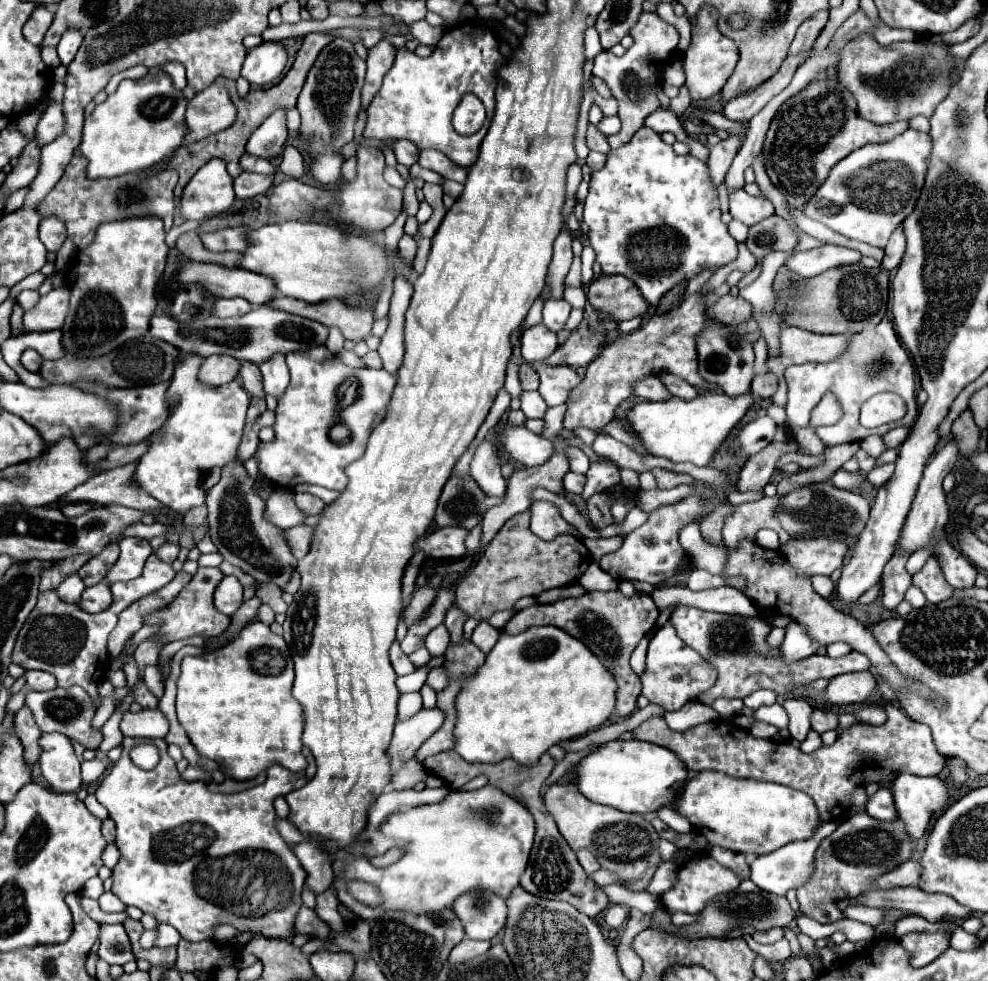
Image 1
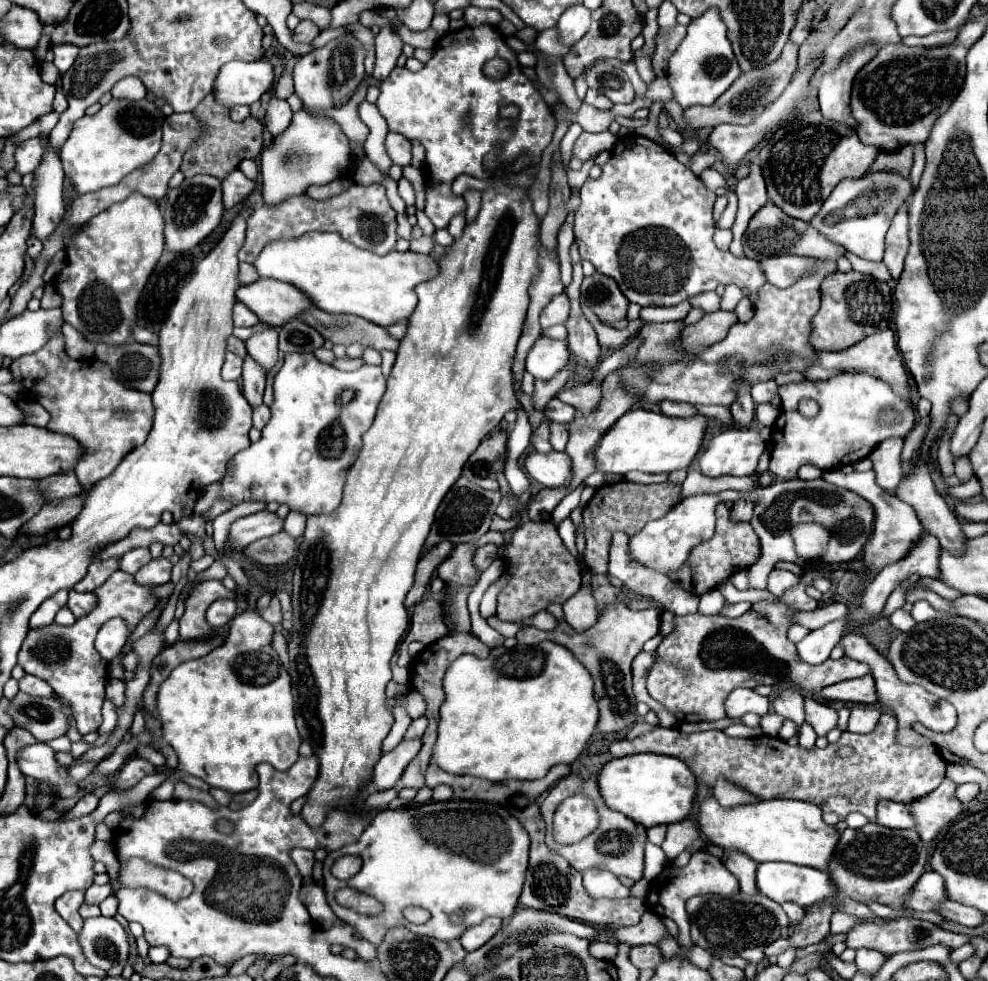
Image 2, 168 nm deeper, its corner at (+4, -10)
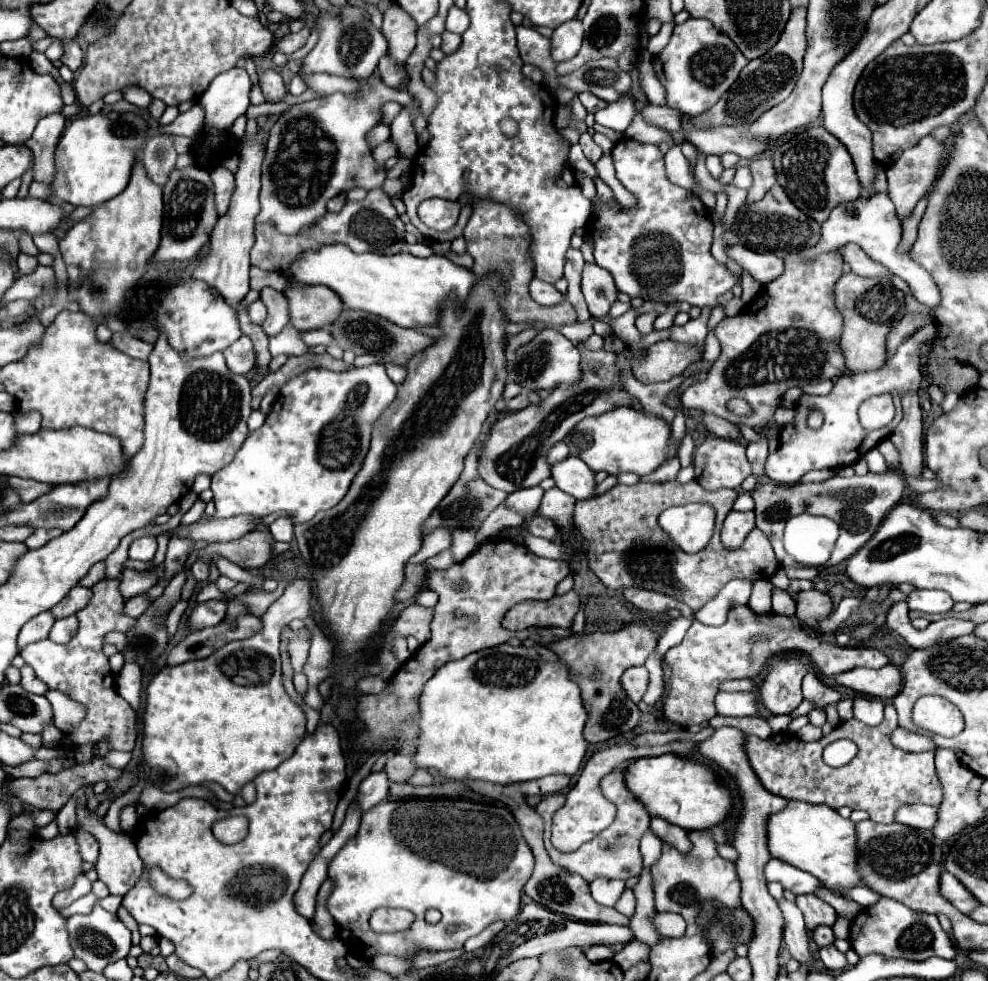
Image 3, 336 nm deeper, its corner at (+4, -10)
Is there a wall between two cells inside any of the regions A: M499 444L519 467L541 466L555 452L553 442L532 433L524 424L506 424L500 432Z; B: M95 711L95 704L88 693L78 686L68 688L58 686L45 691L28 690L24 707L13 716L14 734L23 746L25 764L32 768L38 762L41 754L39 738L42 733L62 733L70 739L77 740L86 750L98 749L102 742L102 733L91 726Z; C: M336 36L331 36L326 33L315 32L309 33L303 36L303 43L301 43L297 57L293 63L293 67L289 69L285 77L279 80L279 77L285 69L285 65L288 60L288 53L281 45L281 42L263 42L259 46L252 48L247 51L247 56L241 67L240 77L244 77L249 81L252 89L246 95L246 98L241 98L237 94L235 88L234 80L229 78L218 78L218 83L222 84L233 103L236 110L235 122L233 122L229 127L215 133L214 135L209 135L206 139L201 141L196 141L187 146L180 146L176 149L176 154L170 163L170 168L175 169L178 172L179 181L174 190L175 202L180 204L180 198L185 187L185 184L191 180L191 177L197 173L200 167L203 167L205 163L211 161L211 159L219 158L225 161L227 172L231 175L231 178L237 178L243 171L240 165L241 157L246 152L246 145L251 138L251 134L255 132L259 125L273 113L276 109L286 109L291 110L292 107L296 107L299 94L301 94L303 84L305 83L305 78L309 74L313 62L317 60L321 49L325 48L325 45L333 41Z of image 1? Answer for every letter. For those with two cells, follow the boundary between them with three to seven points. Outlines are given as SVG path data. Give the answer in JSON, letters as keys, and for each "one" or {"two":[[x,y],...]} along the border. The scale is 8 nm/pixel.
{"A":"one","B":{"two":[[24,706],[33,715],[37,727],[42,732]]},"C":{"two":[[279,80],[267,86],[252,88]]}}

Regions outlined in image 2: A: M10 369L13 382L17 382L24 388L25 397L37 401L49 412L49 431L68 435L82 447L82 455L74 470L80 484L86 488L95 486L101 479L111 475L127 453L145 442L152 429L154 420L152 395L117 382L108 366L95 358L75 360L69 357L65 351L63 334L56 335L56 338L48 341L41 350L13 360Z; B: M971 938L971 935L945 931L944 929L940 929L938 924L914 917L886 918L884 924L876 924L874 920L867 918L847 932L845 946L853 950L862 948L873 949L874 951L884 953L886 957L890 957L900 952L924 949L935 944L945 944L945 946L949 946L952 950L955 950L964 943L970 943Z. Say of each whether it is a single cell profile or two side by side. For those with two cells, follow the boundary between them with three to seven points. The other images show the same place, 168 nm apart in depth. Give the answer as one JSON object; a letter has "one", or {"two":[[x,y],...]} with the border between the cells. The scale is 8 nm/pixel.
{"A":"one","B":"one"}

